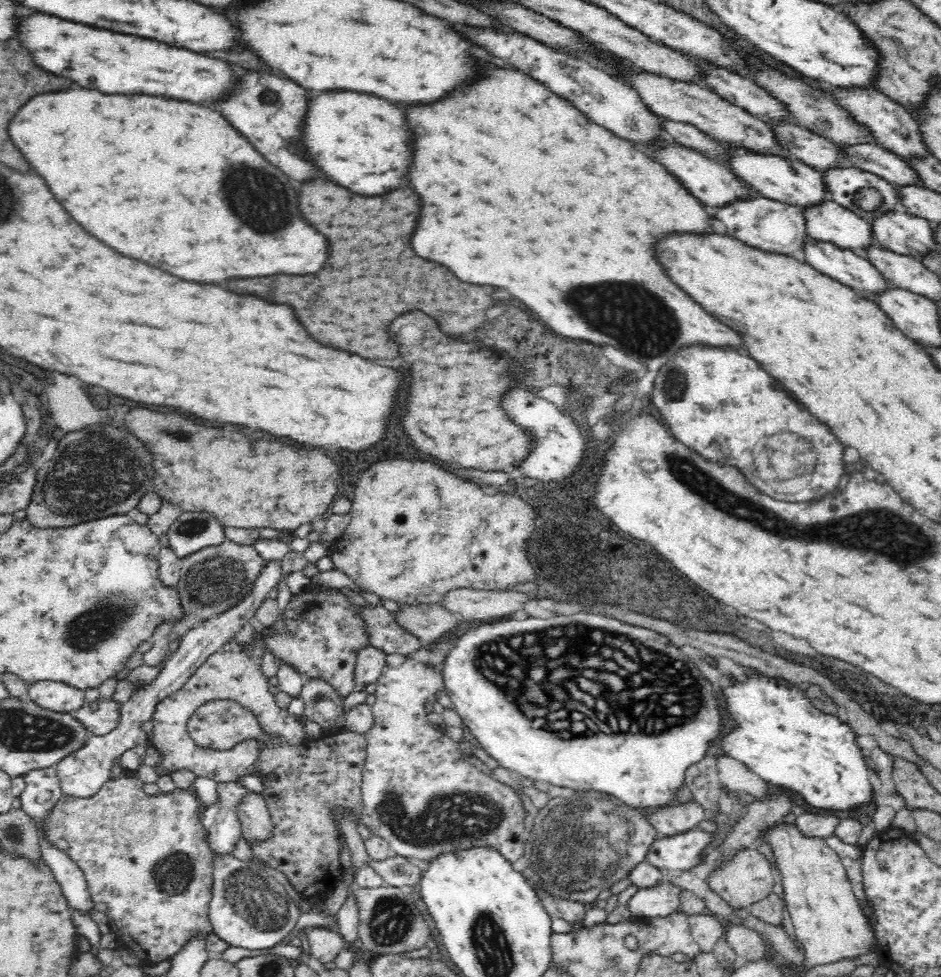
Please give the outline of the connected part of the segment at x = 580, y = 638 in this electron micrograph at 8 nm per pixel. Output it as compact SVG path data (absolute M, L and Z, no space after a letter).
M600 610L570 614L570 616L552 616L552 618L524 618L524 620L504 620L492 624L472 626L466 632L458 634L446 650L442 663L442 690L450 698L454 711L462 719L464 727L478 740L483 748L494 760L515 773L519 777L526 777L542 782L552 782L556 786L570 786L574 790L600 790L608 792L630 806L642 806L650 810L660 804L669 804L673 800L673 793L683 784L682 774L690 762L696 762L706 752L706 742L710 738L720 736L720 712L718 702L712 698L712 688L708 682L698 674L698 668L680 654L676 646L666 636L660 636L652 630L622 624L614 620L610 614Z

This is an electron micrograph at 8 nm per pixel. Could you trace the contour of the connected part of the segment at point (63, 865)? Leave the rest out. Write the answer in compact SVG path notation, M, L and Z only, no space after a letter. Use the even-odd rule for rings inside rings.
M43 836L41 837L44 863L51 870L52 878L60 885L66 904L71 910L87 912L90 915L90 912L95 908L95 904L82 871L73 864L73 861L64 852L50 848L50 843L46 843Z

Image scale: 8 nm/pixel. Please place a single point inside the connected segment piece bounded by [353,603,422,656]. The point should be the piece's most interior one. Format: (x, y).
(379, 625)

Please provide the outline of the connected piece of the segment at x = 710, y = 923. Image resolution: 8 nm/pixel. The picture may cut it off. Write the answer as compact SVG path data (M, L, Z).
M712 912L688 917L690 932L701 952L711 952L725 933L725 924Z

